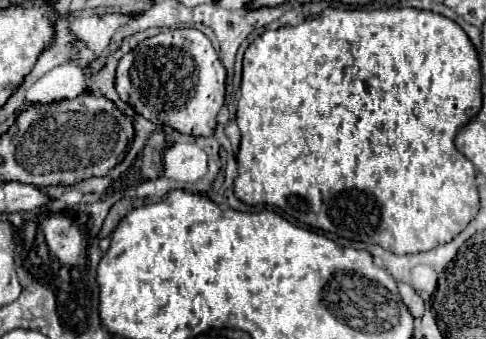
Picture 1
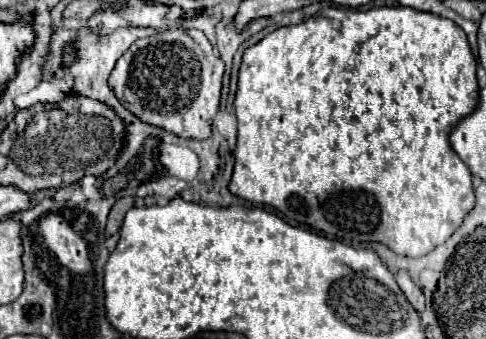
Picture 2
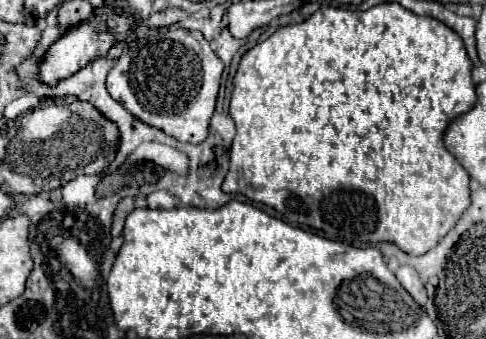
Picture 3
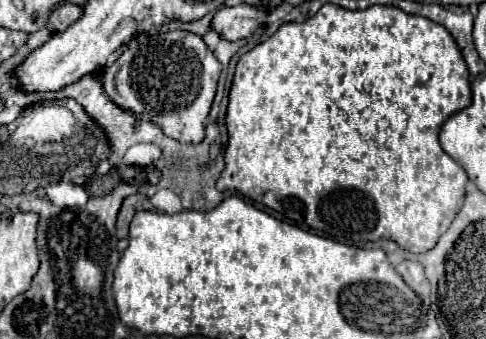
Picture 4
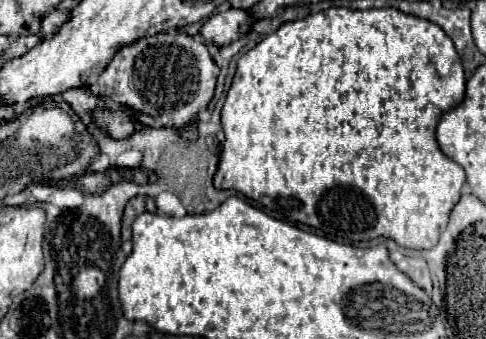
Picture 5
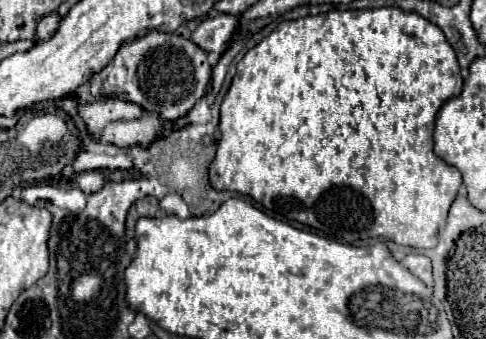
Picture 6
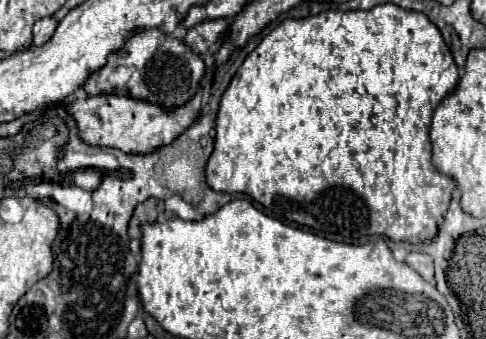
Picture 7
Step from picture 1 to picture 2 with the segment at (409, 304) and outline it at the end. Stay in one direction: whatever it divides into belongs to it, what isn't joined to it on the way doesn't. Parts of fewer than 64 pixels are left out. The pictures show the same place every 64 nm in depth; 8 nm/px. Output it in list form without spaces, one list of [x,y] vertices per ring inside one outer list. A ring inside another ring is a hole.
[[[404,270],[398,272],[396,280],[398,280],[400,290],[402,290],[404,296],[408,298],[408,302],[416,308],[416,312],[422,312],[422,310],[424,310],[424,294],[422,294],[422,290],[412,282],[412,278],[408,276],[408,272],[404,272]]]

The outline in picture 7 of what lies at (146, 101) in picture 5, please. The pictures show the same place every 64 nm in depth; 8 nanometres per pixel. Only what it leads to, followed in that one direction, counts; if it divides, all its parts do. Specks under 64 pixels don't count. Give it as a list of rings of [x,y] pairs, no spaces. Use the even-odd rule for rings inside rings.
[[[144,30],[140,34],[134,34],[116,54],[108,58],[108,64],[96,72],[92,72],[84,84],[84,90],[88,96],[98,96],[98,94],[116,94],[116,84],[112,84],[110,74],[116,70],[116,66],[132,66],[136,68],[132,76],[132,98],[138,100],[148,100],[150,104],[164,104],[162,108],[178,108],[184,106],[194,98],[194,94],[200,90],[200,80],[206,72],[204,60],[194,54],[182,40],[178,44],[178,38],[162,34],[160,30]],[[178,58],[180,58],[180,68],[178,68]],[[180,86],[180,90],[178,90]],[[156,98],[162,98],[162,102],[156,102]]]

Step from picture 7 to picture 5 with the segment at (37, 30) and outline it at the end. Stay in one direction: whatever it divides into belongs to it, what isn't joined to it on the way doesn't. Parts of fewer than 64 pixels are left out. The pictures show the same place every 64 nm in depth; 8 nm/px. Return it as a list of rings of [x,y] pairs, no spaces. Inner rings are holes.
[[[52,10],[44,20],[42,20],[42,36],[48,38],[48,36],[54,36],[64,22],[68,22],[70,18],[70,12],[68,10]]]

